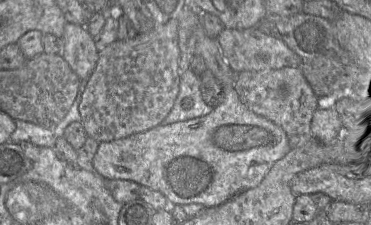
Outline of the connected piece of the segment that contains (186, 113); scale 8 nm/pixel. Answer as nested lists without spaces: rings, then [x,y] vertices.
[[[187,69],[180,78],[180,91],[169,114],[161,124],[168,125],[179,121],[205,116],[214,108],[205,103],[200,91],[200,77]]]

